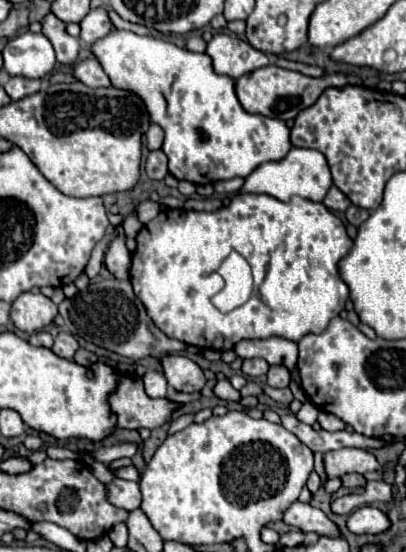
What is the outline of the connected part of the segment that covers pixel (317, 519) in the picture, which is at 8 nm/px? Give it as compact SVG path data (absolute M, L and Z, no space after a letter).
M295 501L289 509L285 509L283 521L291 527L297 527L297 529L305 531L305 533L315 531L319 535L339 535L337 525L333 521L329 521L323 511L311 507L309 503Z

